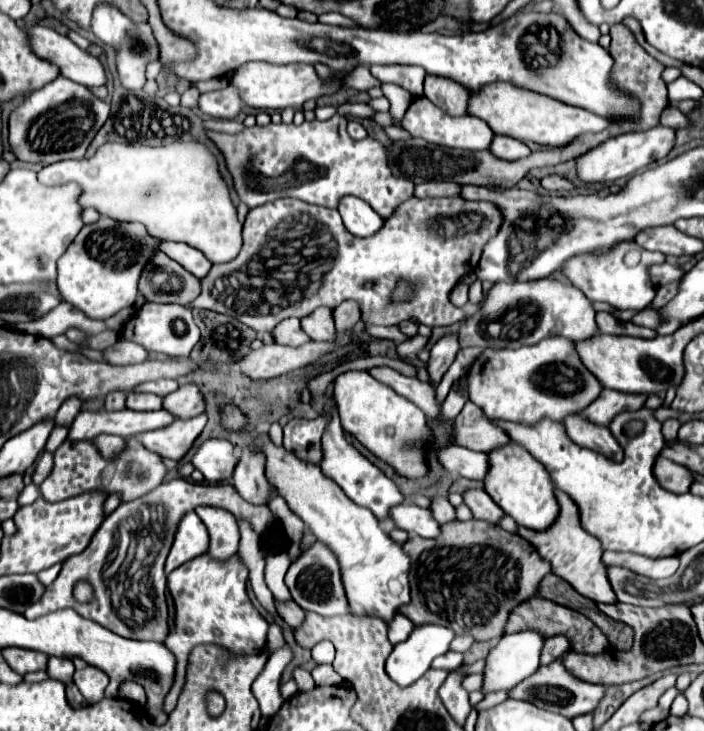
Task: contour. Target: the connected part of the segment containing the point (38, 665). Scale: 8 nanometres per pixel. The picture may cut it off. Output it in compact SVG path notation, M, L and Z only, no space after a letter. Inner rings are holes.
M5 648L3 658L21 676L37 670L47 670L47 662L49 662L49 656L45 656L43 652L33 652L27 648Z

